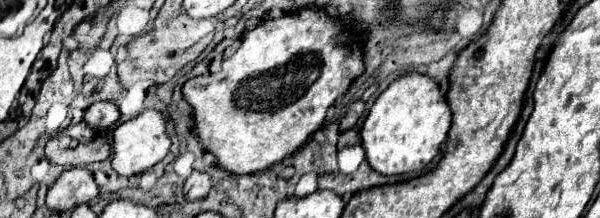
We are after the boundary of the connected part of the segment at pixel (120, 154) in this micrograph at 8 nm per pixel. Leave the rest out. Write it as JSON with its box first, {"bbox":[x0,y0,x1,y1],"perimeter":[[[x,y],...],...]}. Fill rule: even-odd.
{"bbox":[113,110,171,178],"perimeter":[[[145,110],[137,118],[117,126],[113,134],[113,170],[125,178],[139,176],[151,170],[157,162],[161,162],[169,152],[169,146],[171,146],[171,140],[165,134],[163,114],[157,110]]]}

